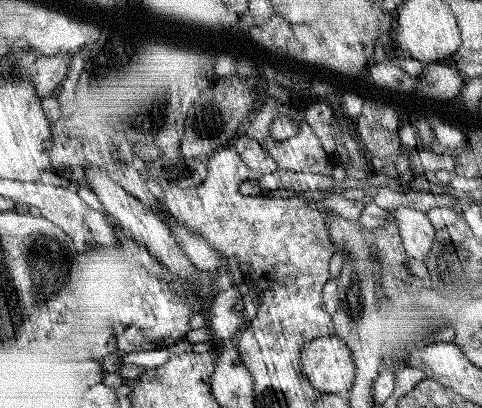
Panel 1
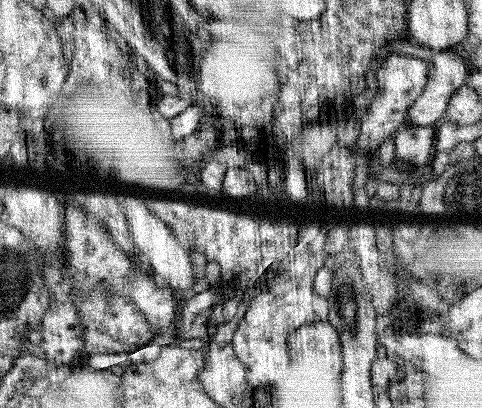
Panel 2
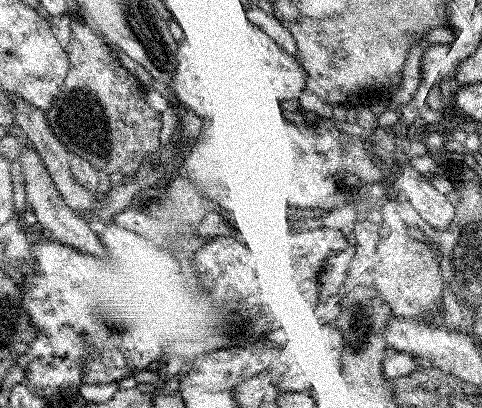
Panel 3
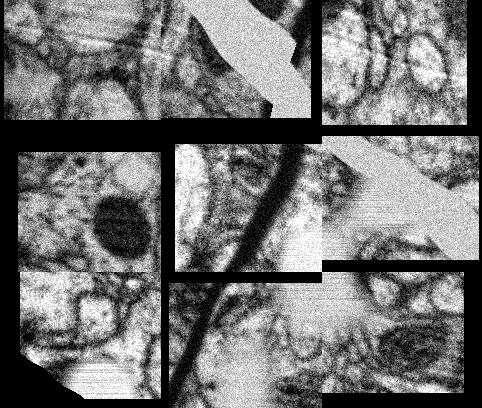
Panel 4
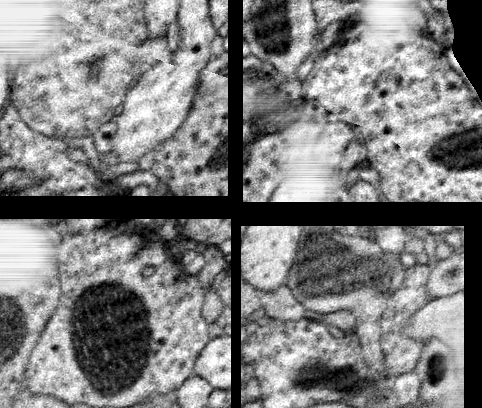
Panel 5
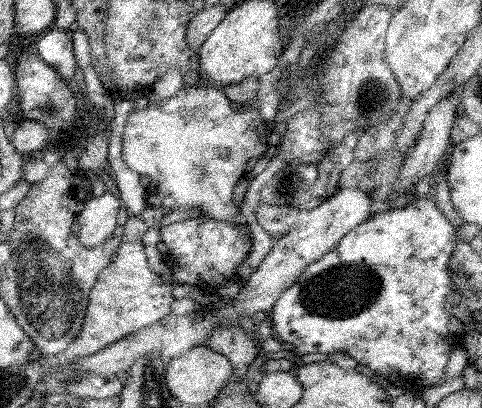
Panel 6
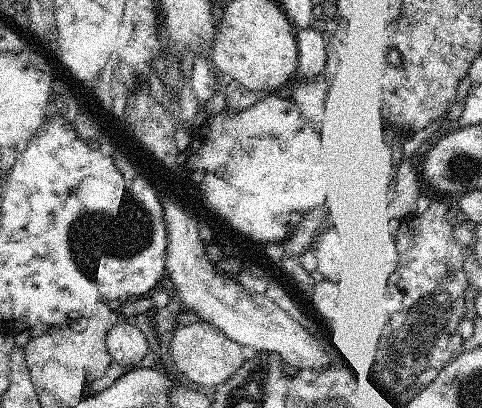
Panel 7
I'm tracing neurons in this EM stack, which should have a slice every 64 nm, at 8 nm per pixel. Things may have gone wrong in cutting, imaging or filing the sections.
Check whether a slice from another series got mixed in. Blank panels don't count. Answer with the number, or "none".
5

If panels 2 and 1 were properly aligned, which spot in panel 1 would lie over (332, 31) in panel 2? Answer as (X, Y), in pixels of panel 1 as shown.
(322, 35)

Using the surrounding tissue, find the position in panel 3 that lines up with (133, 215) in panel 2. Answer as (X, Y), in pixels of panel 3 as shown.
(125, 252)

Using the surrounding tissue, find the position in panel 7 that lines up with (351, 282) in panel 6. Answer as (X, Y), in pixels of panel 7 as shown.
(100, 237)

